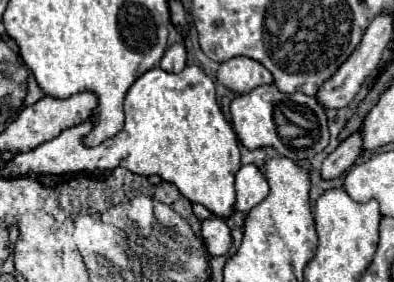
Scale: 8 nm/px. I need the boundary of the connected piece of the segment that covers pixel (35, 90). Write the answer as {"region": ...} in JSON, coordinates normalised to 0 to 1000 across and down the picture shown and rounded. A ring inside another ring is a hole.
{"region":[[[74,291],[74,319],[69,319],[69,340],[63,340],[63,376],[89,369],[89,362],[104,355],[109,340],[114,340],[114,326],[94,305],[94,291]]]}

